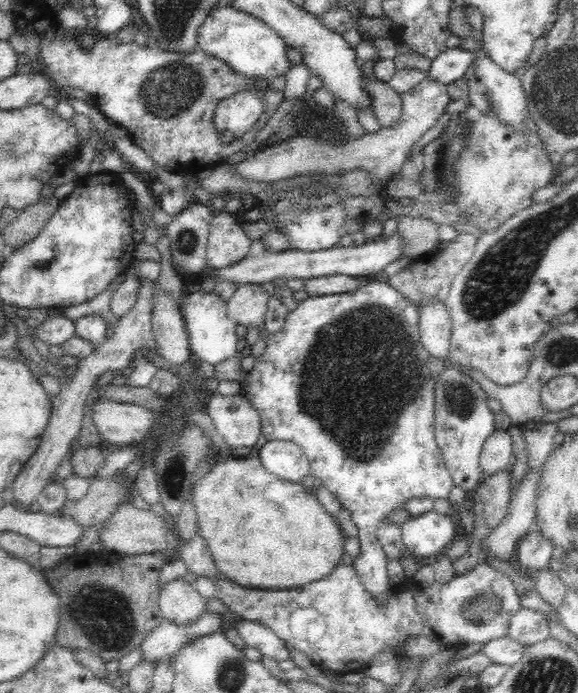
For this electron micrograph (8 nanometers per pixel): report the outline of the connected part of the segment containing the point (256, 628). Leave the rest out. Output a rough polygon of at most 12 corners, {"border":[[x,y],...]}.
{"border":[[242,619],[236,629],[246,647],[276,662],[290,658],[270,628]]}

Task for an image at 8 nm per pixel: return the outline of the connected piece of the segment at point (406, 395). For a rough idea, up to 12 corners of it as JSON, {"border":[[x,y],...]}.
{"border":[[372,278],[286,315],[242,393],[377,528],[454,488],[419,310]]}

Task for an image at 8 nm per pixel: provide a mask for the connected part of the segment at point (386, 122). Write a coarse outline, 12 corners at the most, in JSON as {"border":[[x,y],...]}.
{"border":[[366,77],[372,112],[383,127],[396,126],[401,94]]}

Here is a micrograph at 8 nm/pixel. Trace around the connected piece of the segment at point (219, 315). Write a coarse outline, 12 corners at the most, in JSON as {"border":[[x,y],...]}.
{"border":[[215,292],[181,305],[194,358],[220,364],[236,354],[236,322]]}

